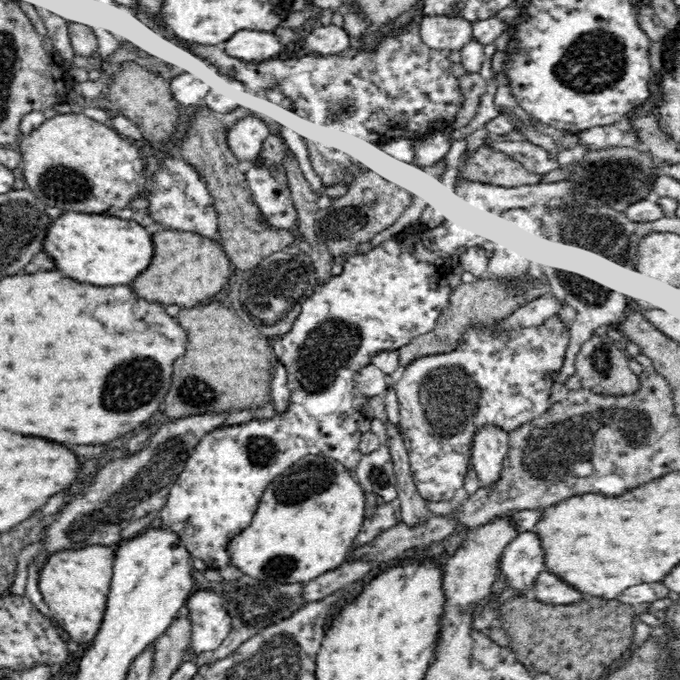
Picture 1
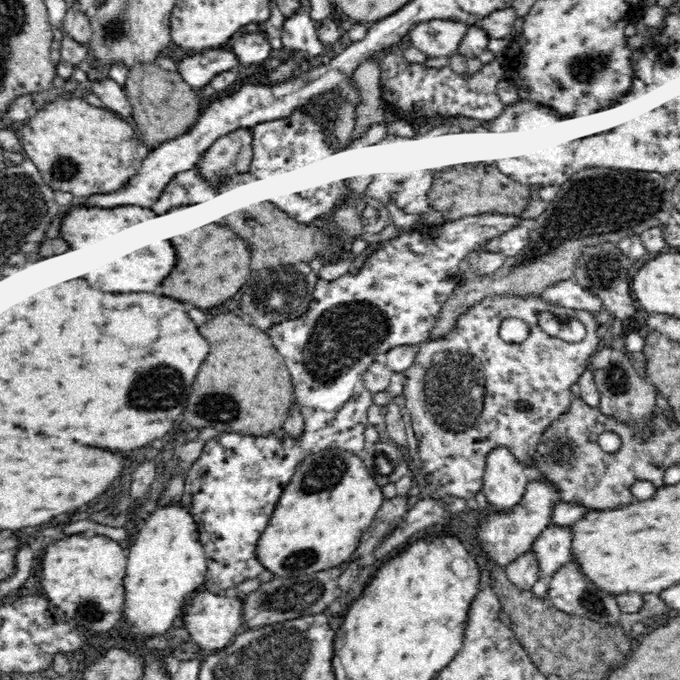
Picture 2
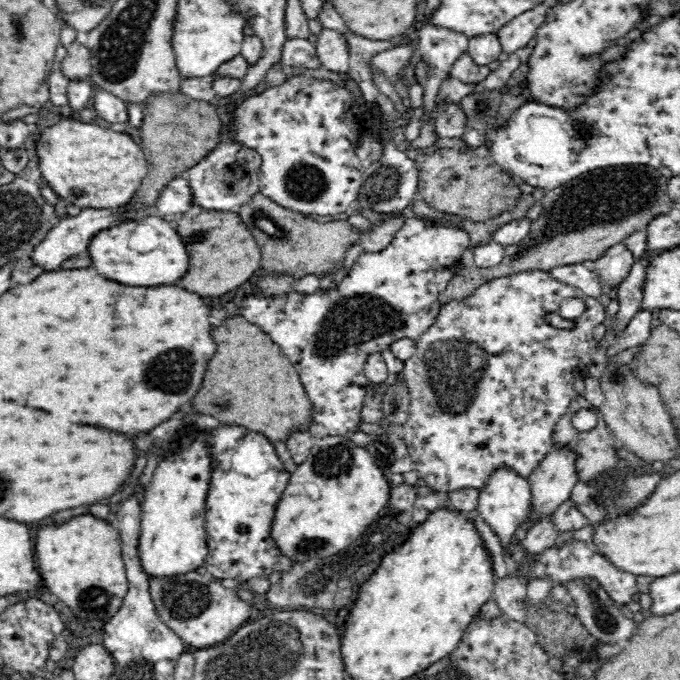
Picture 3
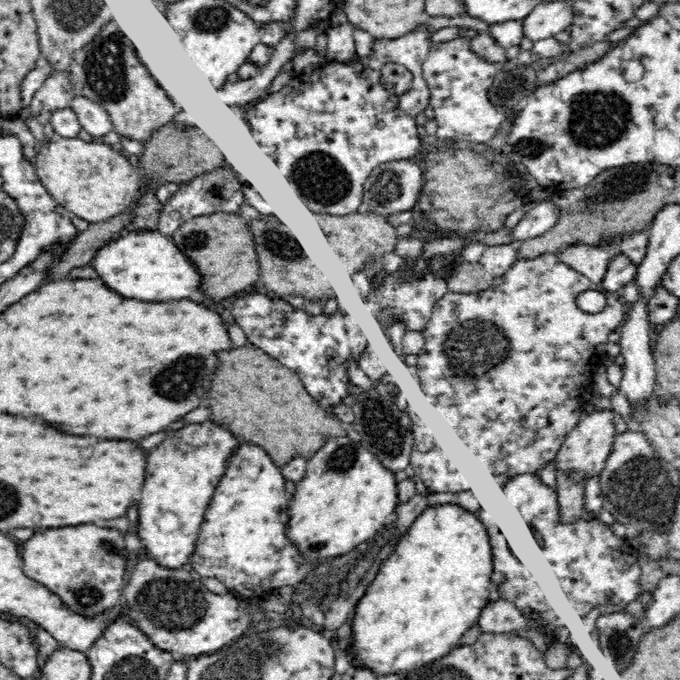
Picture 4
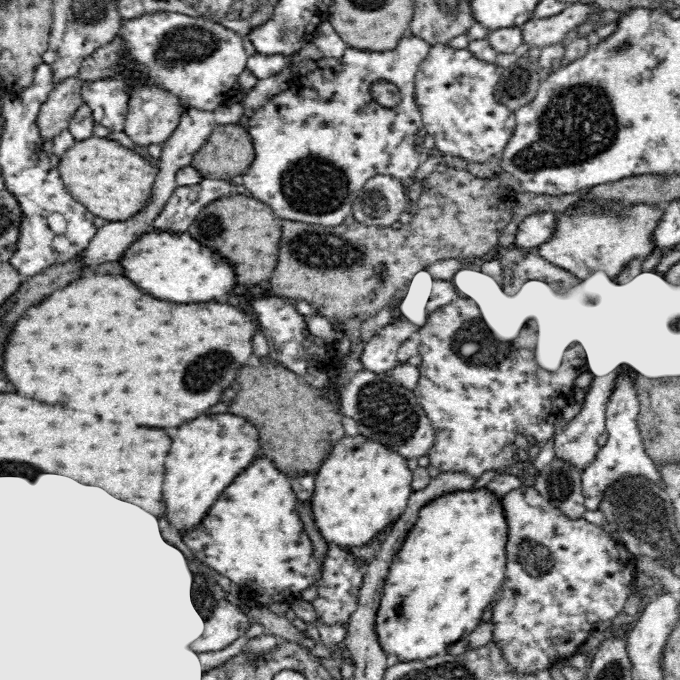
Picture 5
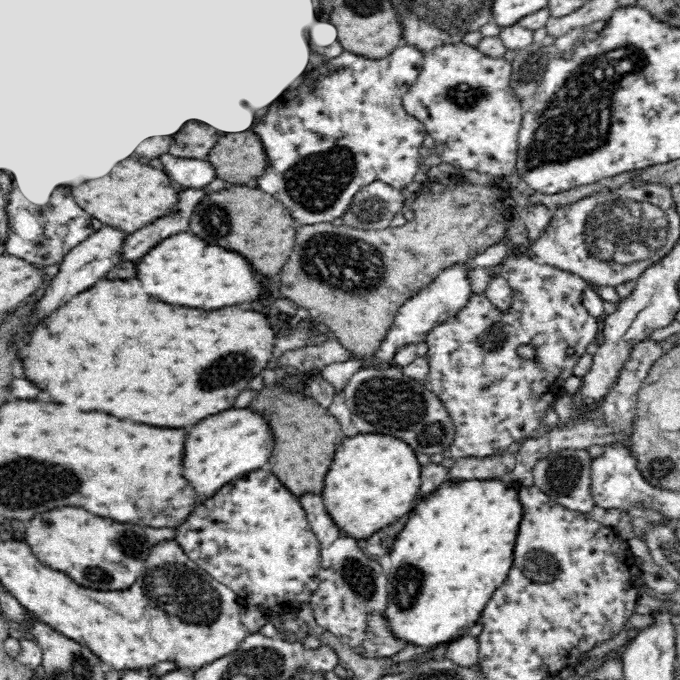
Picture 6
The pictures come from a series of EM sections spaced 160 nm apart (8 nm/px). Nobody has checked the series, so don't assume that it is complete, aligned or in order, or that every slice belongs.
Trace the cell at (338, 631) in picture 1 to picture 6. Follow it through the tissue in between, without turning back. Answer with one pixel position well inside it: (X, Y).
(459, 546)

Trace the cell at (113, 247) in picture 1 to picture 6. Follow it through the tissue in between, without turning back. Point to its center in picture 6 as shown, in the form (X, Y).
(184, 271)

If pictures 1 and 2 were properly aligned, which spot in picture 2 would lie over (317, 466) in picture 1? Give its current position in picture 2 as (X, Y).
(323, 464)

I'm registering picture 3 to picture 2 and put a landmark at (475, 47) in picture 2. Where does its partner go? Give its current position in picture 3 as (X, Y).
(479, 60)

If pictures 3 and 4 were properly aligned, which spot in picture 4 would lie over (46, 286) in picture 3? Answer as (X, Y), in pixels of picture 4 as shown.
(34, 295)

